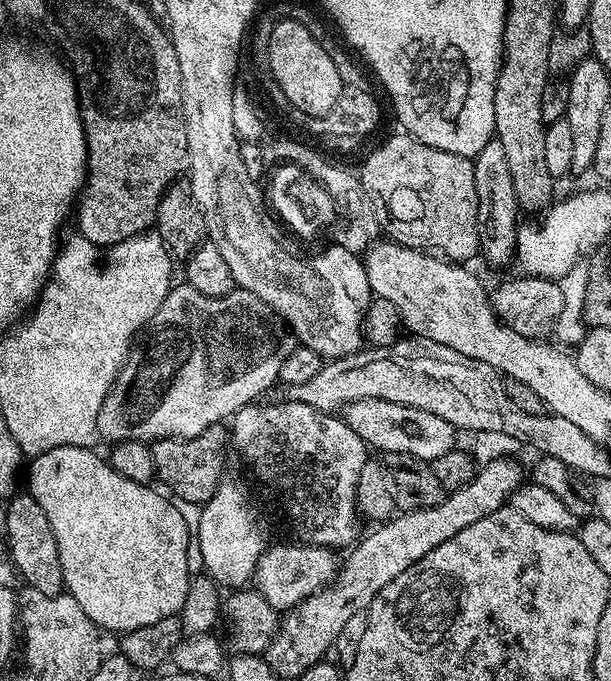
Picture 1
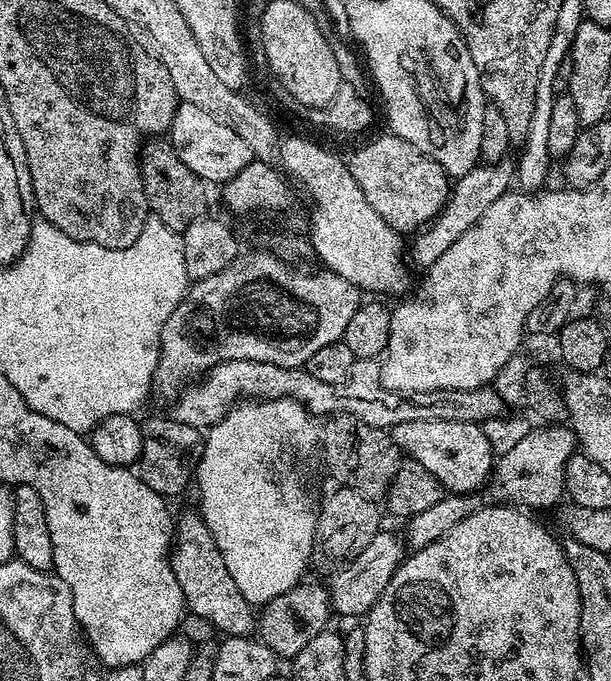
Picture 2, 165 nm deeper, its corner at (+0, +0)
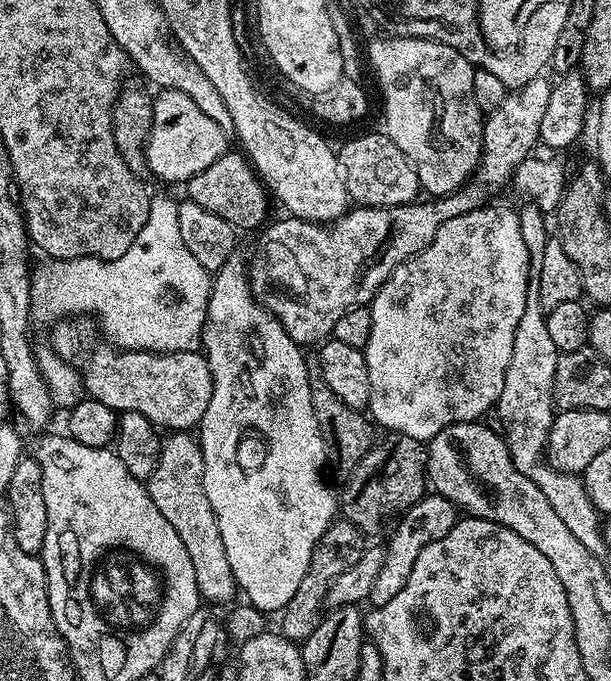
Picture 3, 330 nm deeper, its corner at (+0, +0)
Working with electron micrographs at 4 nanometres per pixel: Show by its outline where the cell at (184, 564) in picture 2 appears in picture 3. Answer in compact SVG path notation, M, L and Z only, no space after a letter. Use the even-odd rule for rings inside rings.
M172 430L163 437L160 457L152 473L148 475L146 487L162 518L166 518L166 522L174 526L178 538L182 538L182 546L186 546L186 554L190 554L190 563L194 566L194 578L198 582L201 597L209 605L227 605L235 601L238 589L234 570L230 570L230 562L226 559L226 546L222 546L222 534L218 531L214 506L210 506L210 498L206 498L200 441L191 431Z

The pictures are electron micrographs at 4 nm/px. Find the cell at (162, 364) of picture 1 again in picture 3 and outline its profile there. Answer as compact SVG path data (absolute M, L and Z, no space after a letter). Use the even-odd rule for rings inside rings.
M544 74L538 75L530 82L526 82L526 86L511 89L503 98L502 104L487 113L482 138L484 149L480 151L480 161L472 171L468 183L457 192L451 192L449 196L424 198L419 202L393 208L352 206L344 215L333 220L330 226L288 216L277 224L269 223L263 229L265 232L260 240L260 249L257 250L256 257L250 260L248 279L252 281L252 291L256 300L271 312L272 317L284 327L286 334L290 334L294 343L301 346L307 344L316 346L329 339L342 314L371 305L376 292L384 285L386 278L390 278L392 271L402 262L426 250L430 242L434 242L434 234L438 234L442 222L458 218L458 214L466 214L485 207L491 201L488 199L499 188L506 188L509 185L521 162L533 155L535 148L532 147L540 144L542 118L546 105L550 103L550 90L553 85L553 81L547 80L546 77Z

